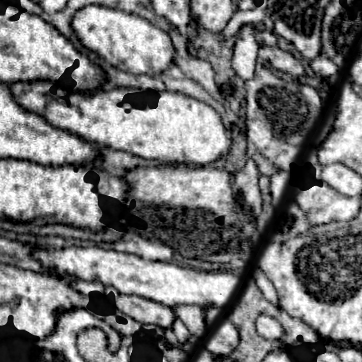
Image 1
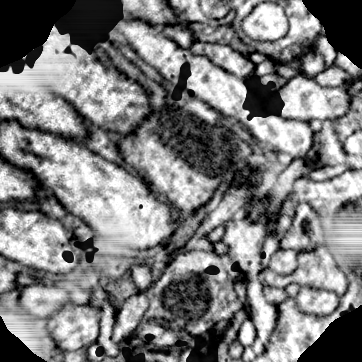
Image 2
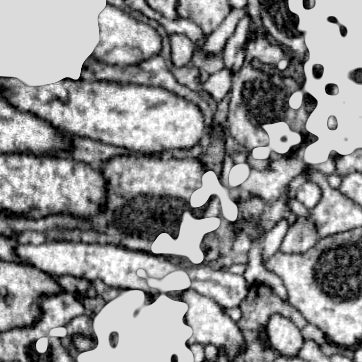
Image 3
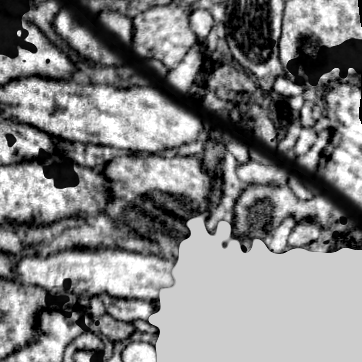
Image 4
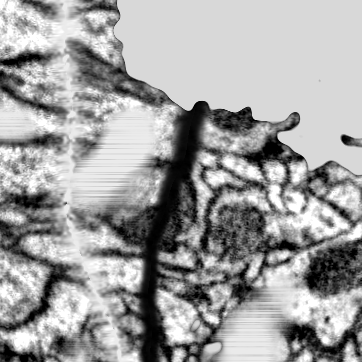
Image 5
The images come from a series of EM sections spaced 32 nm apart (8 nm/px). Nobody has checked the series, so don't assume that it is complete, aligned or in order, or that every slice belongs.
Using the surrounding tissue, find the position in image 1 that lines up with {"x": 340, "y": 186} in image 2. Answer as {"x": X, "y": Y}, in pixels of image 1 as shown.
{"x": 281, "y": 280}

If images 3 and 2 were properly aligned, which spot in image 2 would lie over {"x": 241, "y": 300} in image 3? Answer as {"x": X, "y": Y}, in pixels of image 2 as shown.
{"x": 308, "y": 138}

